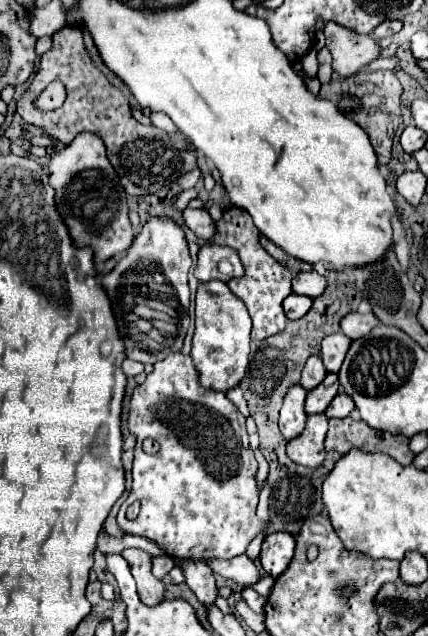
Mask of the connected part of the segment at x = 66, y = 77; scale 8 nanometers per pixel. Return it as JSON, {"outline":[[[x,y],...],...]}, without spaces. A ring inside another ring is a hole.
{"outline":[[[69,24],[53,34],[51,50],[41,56],[39,70],[35,72],[31,86],[17,100],[17,112],[25,122],[43,128],[49,136],[63,144],[69,144],[79,132],[85,130],[101,136],[107,146],[107,156],[119,174],[121,186],[131,196],[153,194],[163,186],[175,182],[183,174],[199,168],[197,152],[191,150],[193,144],[189,138],[185,138],[183,132],[177,130],[175,134],[167,136],[163,130],[155,126],[145,126],[133,118],[123,92],[117,90],[93,64],[83,42],[83,28],[77,24]],[[55,78],[61,78],[61,82],[67,86],[65,104],[53,112],[35,110],[35,96]]]}

